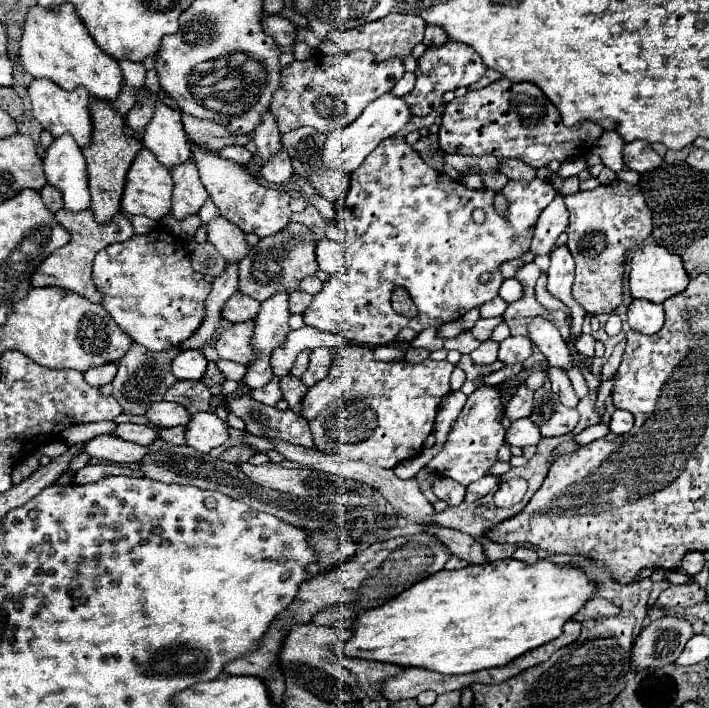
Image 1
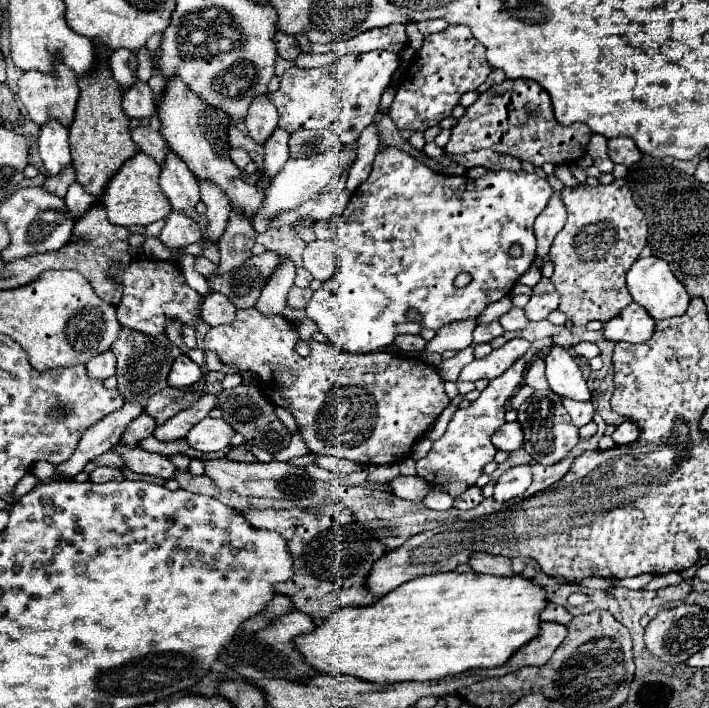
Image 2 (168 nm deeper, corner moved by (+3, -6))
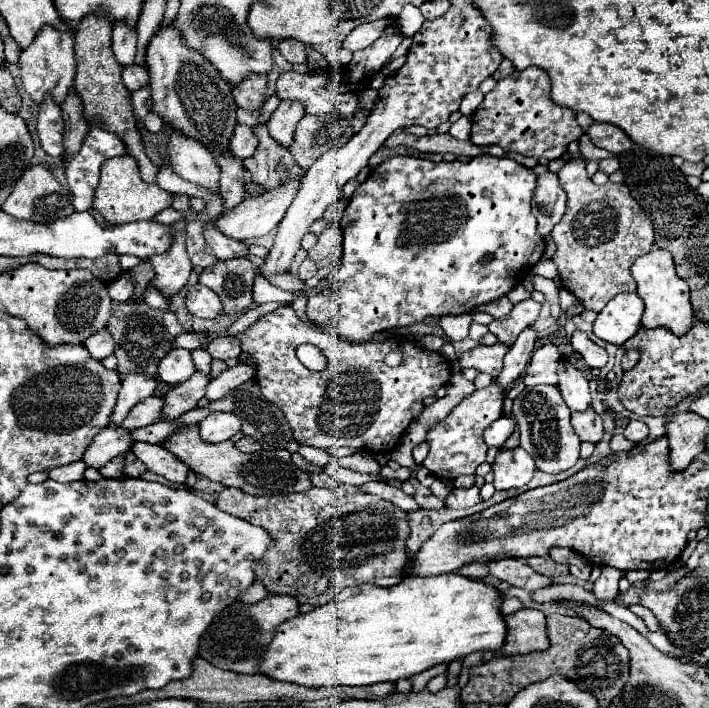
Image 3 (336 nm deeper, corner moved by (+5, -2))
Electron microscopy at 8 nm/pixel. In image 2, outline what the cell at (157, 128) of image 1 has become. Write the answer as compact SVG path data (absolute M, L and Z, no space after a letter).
M167 149L165 163L161 165L159 185L163 193L169 197L175 211L185 211L193 219L197 219L205 231L205 217L195 213L195 205L199 201L199 183L183 159L173 151Z

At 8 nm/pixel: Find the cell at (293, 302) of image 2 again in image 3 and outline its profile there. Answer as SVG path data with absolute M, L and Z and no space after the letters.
M287 271L287 273L279 273L279 275L269 275L267 281L271 281L275 287L285 289L285 291L299 291L299 289L305 289L305 283L303 283L301 279L297 279L295 275L291 275L289 271Z

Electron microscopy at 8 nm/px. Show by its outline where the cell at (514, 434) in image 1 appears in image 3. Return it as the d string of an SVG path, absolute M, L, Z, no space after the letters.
M499 417L495 423L491 423L487 427L487 431L483 433L483 439L489 447L503 447L503 443L509 439L509 435L513 433L513 419L511 417Z

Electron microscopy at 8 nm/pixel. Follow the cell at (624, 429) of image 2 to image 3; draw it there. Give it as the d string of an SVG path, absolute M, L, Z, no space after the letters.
M631 421L625 429L625 437L633 443L641 443L643 439L647 439L649 435L649 427L643 421Z

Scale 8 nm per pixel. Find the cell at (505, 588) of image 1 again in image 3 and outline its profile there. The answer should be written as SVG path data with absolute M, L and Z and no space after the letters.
M451 573L451 575L437 575L437 577L411 577L407 575L403 581L399 581L393 587L379 587L373 583L363 583L357 587L347 587L343 591L339 591L329 603L313 607L313 611L309 613L299 613L295 619L283 621L271 643L267 645L267 651L261 655L259 659L259 673L283 681L283 683L295 683L295 685L303 685L303 687L341 687L341 685L373 685L373 683L383 683L383 681L397 681L401 677L413 677L437 663L451 663L455 659L467 657L473 651L479 649L499 649L503 645L503 639L507 635L507 625L503 623L503 613L499 611L503 593L491 585L485 585L481 581L463 577L459 573Z

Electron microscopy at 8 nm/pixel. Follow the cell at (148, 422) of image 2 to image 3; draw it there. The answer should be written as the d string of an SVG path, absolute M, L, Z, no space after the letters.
M107 427L95 435L91 445L83 453L83 461L87 467L101 469L103 463L109 463L113 457L129 451L133 445L129 431L119 431L117 427Z

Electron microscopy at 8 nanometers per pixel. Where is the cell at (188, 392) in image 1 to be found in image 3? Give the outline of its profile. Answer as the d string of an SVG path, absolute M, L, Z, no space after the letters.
M147 397L143 401L139 401L131 409L131 413L121 423L117 423L117 427L131 431L131 429L137 429L137 427L151 425L151 423L155 423L159 419L161 409L163 409L163 399L159 399L159 397Z

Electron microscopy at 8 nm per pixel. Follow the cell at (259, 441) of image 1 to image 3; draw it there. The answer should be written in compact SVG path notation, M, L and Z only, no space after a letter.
M119 455L119 457L111 459L111 461L101 469L101 475L115 479L115 477L119 477L119 475L123 473L123 465L125 465L125 457L123 457L123 455Z

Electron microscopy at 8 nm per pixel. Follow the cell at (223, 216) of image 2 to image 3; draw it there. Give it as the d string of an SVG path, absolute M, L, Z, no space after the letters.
M165 127L165 131L169 133L167 151L171 159L171 169L187 181L195 181L209 191L217 191L219 165L211 151L197 139L191 139L173 127Z

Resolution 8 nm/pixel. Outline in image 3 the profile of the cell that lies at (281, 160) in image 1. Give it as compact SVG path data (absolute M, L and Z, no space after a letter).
M281 99L279 107L271 115L271 121L267 123L271 137L281 143L283 147L289 147L293 143L293 131L301 117L305 115L305 105L299 101Z

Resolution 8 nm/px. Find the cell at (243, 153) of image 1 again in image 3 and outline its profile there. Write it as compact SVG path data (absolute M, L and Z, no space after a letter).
M237 125L229 149L235 151L235 155L239 155L241 159L245 159L245 157L251 157L255 153L257 143L259 143L259 139L255 137L253 127L249 127L249 125Z

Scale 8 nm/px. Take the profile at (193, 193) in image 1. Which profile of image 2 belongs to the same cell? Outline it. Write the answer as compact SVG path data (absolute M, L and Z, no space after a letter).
M171 211L159 239L171 249L199 243L201 241L201 225L183 211Z

